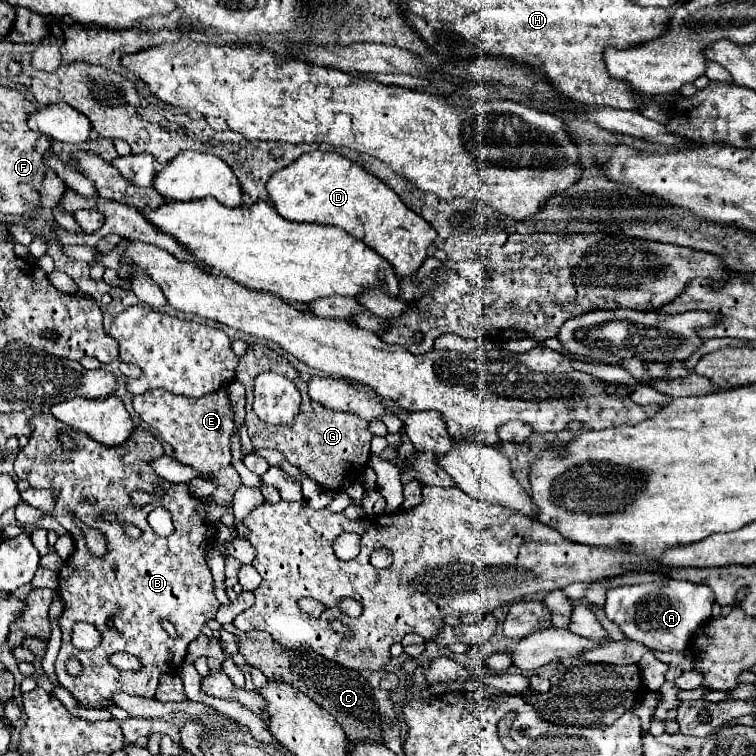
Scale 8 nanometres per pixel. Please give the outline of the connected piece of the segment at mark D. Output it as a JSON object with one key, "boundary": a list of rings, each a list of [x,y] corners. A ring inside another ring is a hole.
{"boundary":[[[316,150],[302,154],[290,166],[278,170],[266,182],[266,190],[282,218],[346,230],[386,258],[394,266],[398,278],[406,278],[420,268],[428,256],[426,250],[436,238],[436,230],[432,230],[424,218],[408,210],[384,182],[336,152]]]}

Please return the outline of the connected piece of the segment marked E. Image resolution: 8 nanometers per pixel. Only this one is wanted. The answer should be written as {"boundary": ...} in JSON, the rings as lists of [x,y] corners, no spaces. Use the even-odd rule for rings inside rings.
{"boundary":[[[226,386],[200,398],[176,396],[164,390],[148,390],[140,396],[134,396],[134,410],[150,428],[154,428],[162,436],[162,440],[166,440],[174,448],[176,460],[194,466],[198,472],[206,474],[214,474],[222,466],[230,464],[230,438],[240,428],[234,422],[234,410]]]}

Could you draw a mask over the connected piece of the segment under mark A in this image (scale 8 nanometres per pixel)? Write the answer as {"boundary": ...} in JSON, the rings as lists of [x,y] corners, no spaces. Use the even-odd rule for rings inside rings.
{"boundary":[[[670,580],[668,584],[634,584],[618,586],[606,592],[606,616],[618,624],[626,638],[646,644],[650,650],[682,652],[688,648],[692,634],[706,624],[712,614],[714,594],[710,586]]]}

